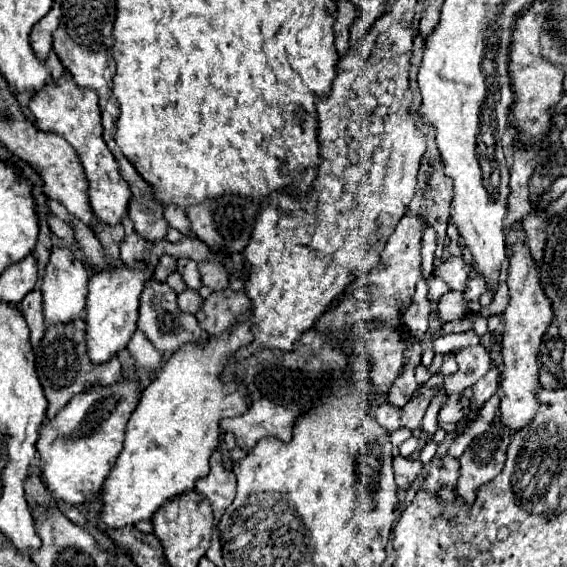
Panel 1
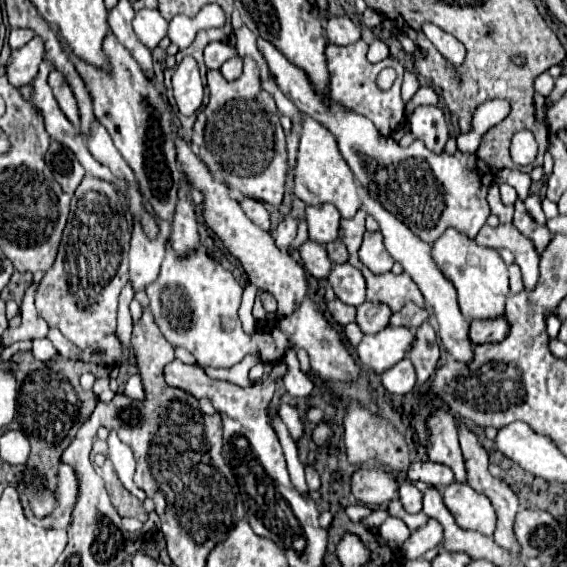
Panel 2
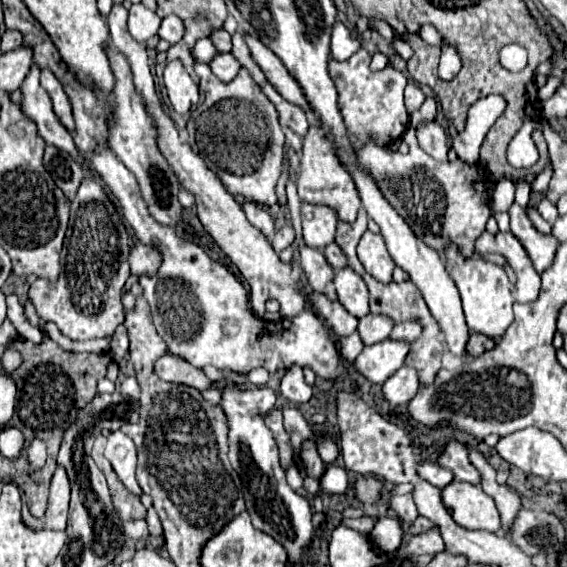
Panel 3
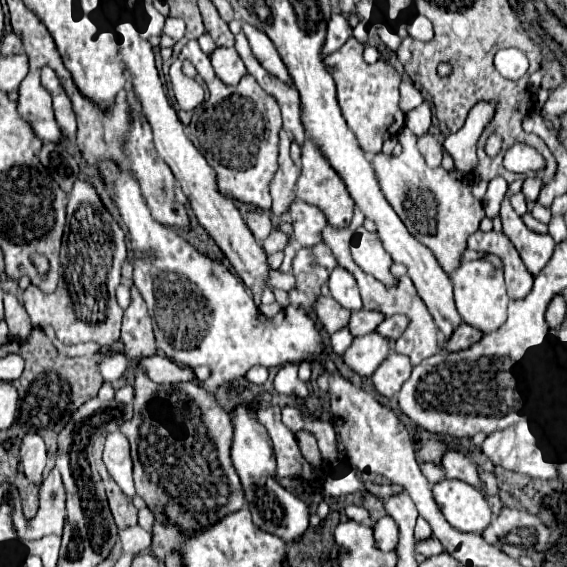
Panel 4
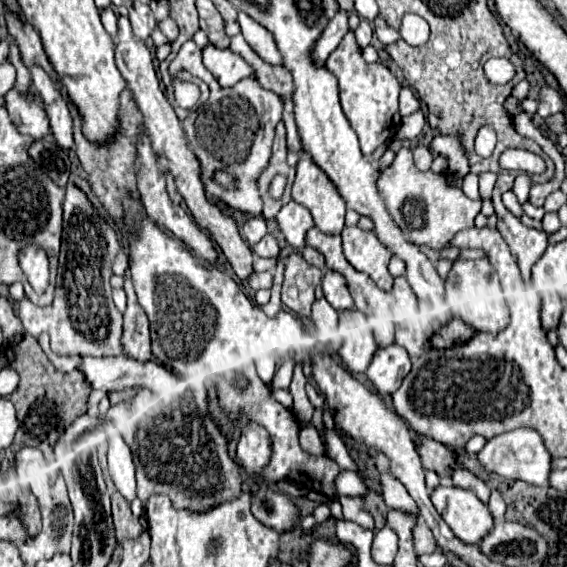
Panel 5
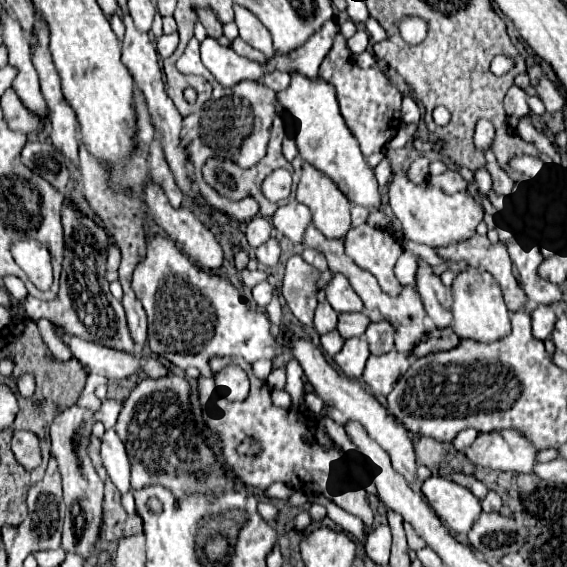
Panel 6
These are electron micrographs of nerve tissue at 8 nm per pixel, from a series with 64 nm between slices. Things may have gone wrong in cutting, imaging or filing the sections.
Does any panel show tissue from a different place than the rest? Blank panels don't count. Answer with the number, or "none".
1

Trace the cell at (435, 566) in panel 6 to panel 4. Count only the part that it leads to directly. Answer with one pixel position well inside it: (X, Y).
(431, 547)

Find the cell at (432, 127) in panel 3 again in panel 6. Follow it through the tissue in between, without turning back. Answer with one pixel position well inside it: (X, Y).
(420, 170)

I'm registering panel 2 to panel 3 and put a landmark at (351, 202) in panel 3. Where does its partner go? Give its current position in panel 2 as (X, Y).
(348, 202)

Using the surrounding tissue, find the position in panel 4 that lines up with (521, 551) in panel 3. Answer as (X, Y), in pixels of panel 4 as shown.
(513, 552)

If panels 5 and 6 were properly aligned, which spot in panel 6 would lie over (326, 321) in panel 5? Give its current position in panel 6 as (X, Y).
(331, 322)

